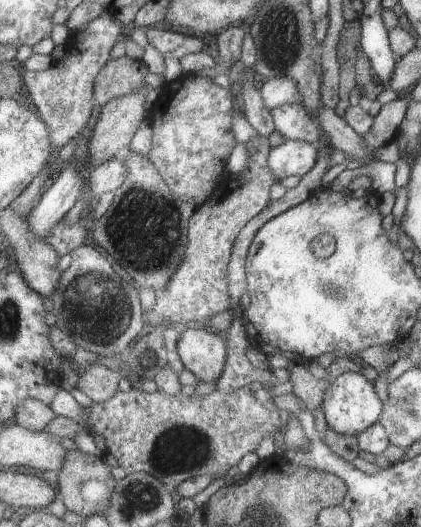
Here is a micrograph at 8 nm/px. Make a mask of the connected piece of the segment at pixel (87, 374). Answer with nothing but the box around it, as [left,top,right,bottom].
[78,365,122,403]

